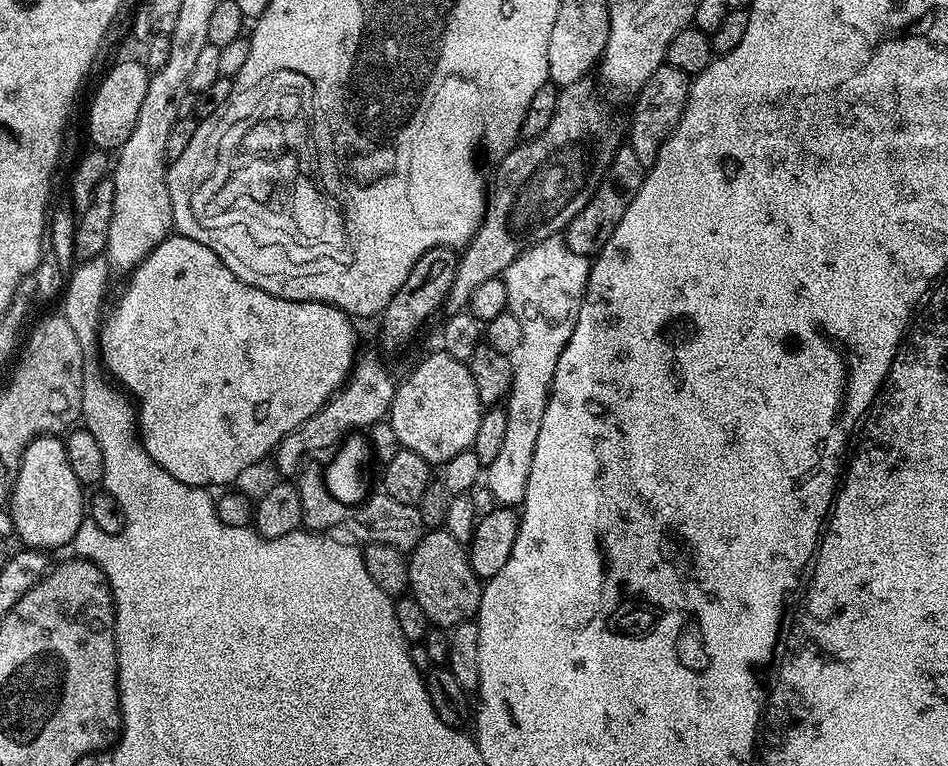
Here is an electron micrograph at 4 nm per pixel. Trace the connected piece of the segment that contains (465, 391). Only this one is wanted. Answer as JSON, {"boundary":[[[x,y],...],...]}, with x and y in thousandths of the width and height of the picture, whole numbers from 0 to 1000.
{"boundary":[[[467,457],[456,460],[427,496],[418,504],[414,534],[408,550],[416,556],[423,585],[437,593],[445,593],[457,608],[467,608],[479,593],[497,586],[500,567],[504,567],[504,551],[508,529],[504,509],[500,509],[500,493],[493,474],[475,467]]]}

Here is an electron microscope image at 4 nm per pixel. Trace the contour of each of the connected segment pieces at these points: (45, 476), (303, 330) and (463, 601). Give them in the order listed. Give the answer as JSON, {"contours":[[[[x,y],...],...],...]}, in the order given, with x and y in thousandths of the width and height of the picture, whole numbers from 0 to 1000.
{"contours":[[[[41,569],[36,577],[32,577],[32,582],[27,582],[25,597],[21,604],[21,611],[15,617],[15,636],[11,642],[11,672],[13,676],[13,692],[16,704],[21,704],[22,711],[28,713],[34,718],[52,718],[51,715],[63,715],[75,711],[78,697],[82,697],[82,687],[91,678],[91,646],[90,638],[82,629],[82,624],[78,624],[78,614],[74,614],[74,603],[70,603],[70,587],[68,586],[66,573],[59,569]]],[[[185,305],[178,307],[152,338],[134,362],[135,372],[127,386],[122,399],[109,414],[103,430],[103,460],[110,463],[110,475],[114,479],[113,490],[128,508],[134,509],[146,529],[146,573],[151,580],[154,593],[175,619],[188,624],[188,629],[196,629],[206,637],[223,638],[224,632],[241,632],[249,627],[261,611],[266,611],[277,595],[286,597],[291,584],[314,556],[342,531],[342,526],[363,504],[371,478],[378,469],[376,460],[376,433],[371,430],[372,419],[367,409],[350,397],[342,397],[339,392],[331,394],[306,394],[302,389],[289,389],[289,384],[281,384],[281,379],[272,379],[259,368],[255,368],[230,337],[227,322],[215,313],[206,313]]],[[[451,692],[447,701],[441,708],[441,713],[435,717],[430,726],[430,766],[432,777],[449,796],[449,807],[453,816],[476,822],[482,815],[493,815],[506,798],[506,774],[508,758],[500,749],[500,744],[494,732],[491,711],[481,706],[473,693]]]]}

